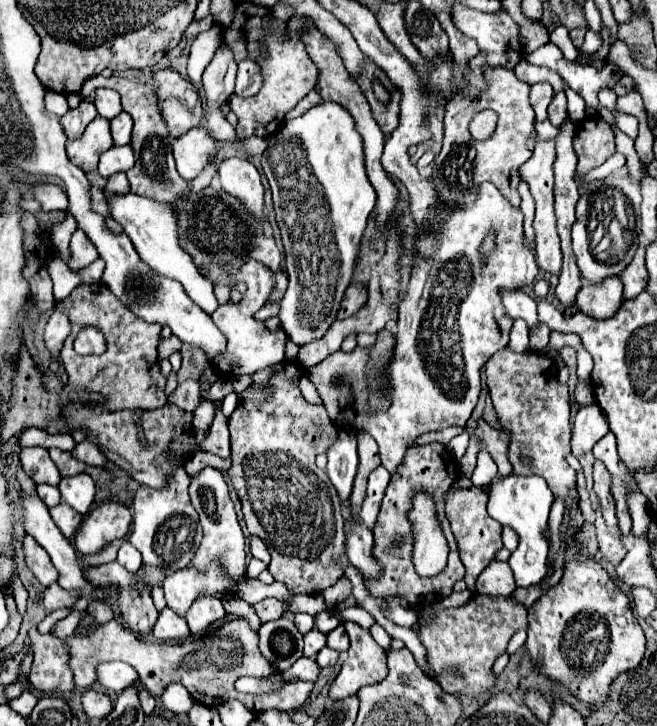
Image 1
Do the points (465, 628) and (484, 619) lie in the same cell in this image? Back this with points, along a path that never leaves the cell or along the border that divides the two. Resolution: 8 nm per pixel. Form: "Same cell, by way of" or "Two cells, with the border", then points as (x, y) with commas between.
Same cell, by way of (476, 625)

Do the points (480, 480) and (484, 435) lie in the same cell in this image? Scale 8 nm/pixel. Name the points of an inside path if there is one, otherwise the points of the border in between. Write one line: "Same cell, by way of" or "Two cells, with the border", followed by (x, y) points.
Two cells, with the border (471, 478), (474, 468), (476, 467), (477, 457), (482, 452), (487, 452), (491, 456), (491, 459), (495, 461), (499, 470), (499, 475)

